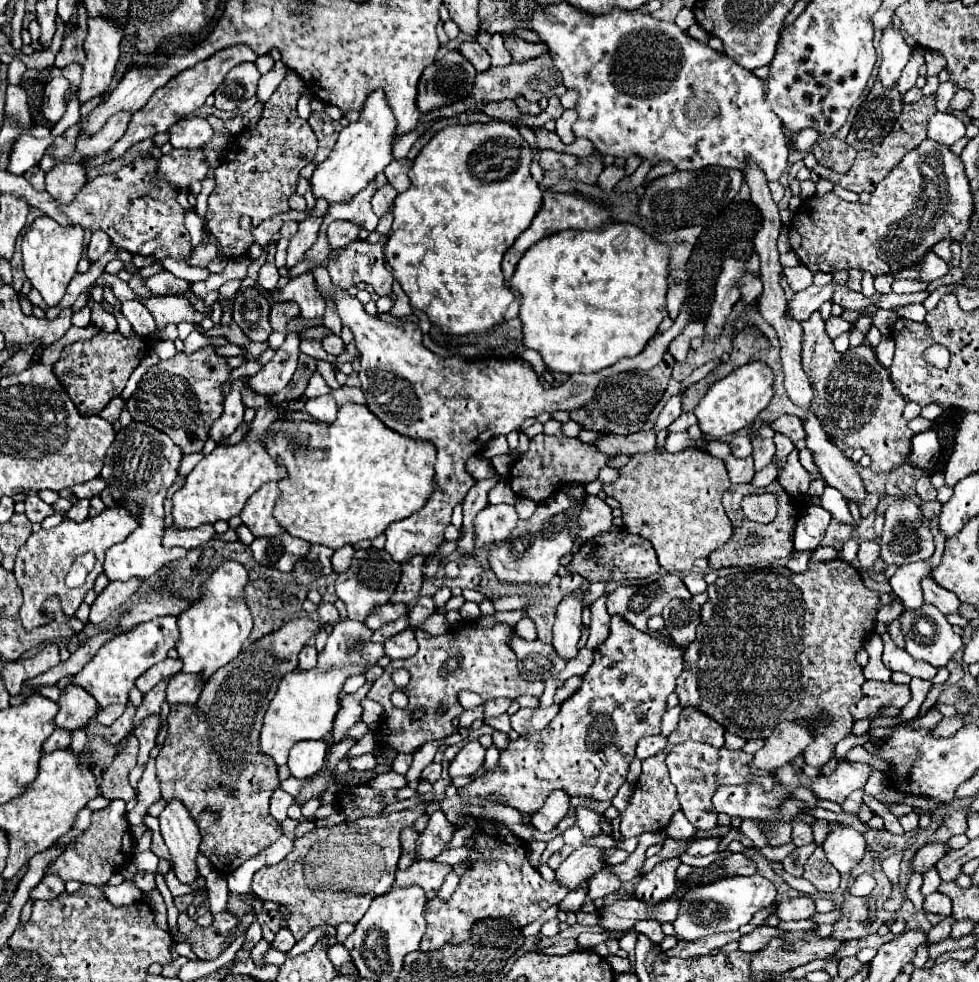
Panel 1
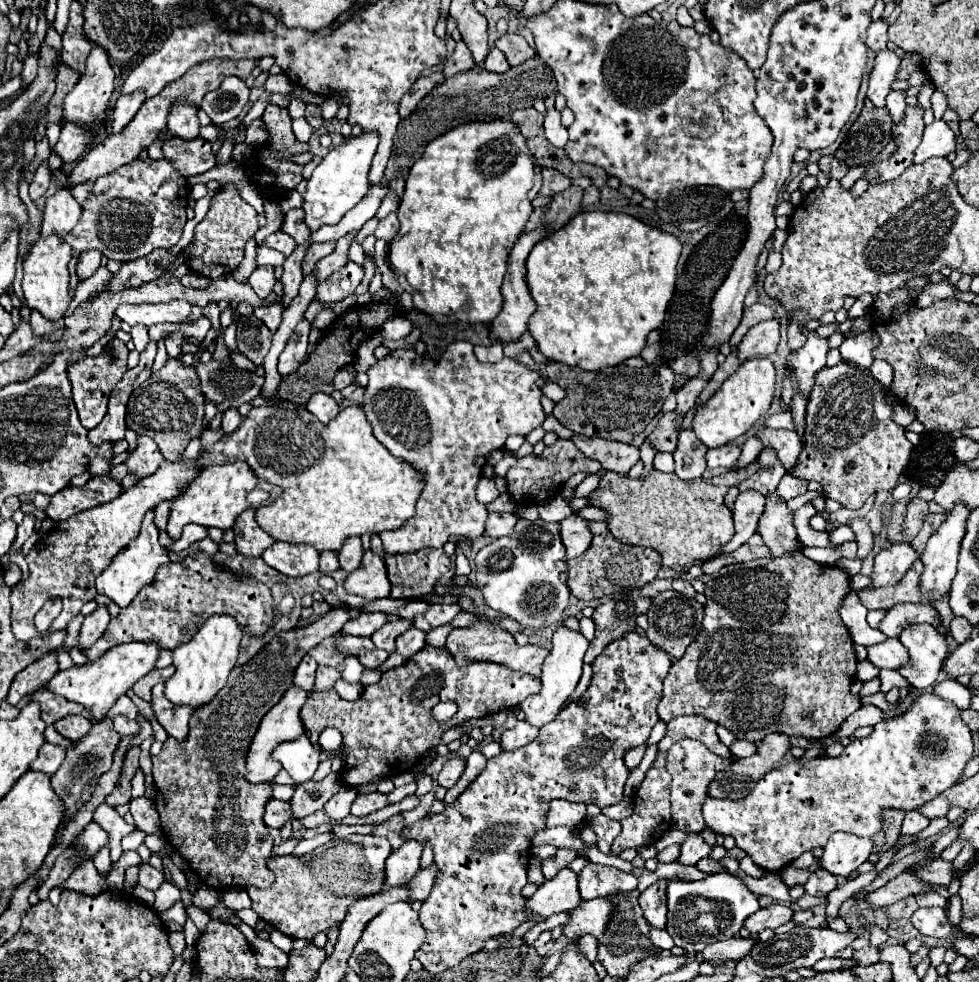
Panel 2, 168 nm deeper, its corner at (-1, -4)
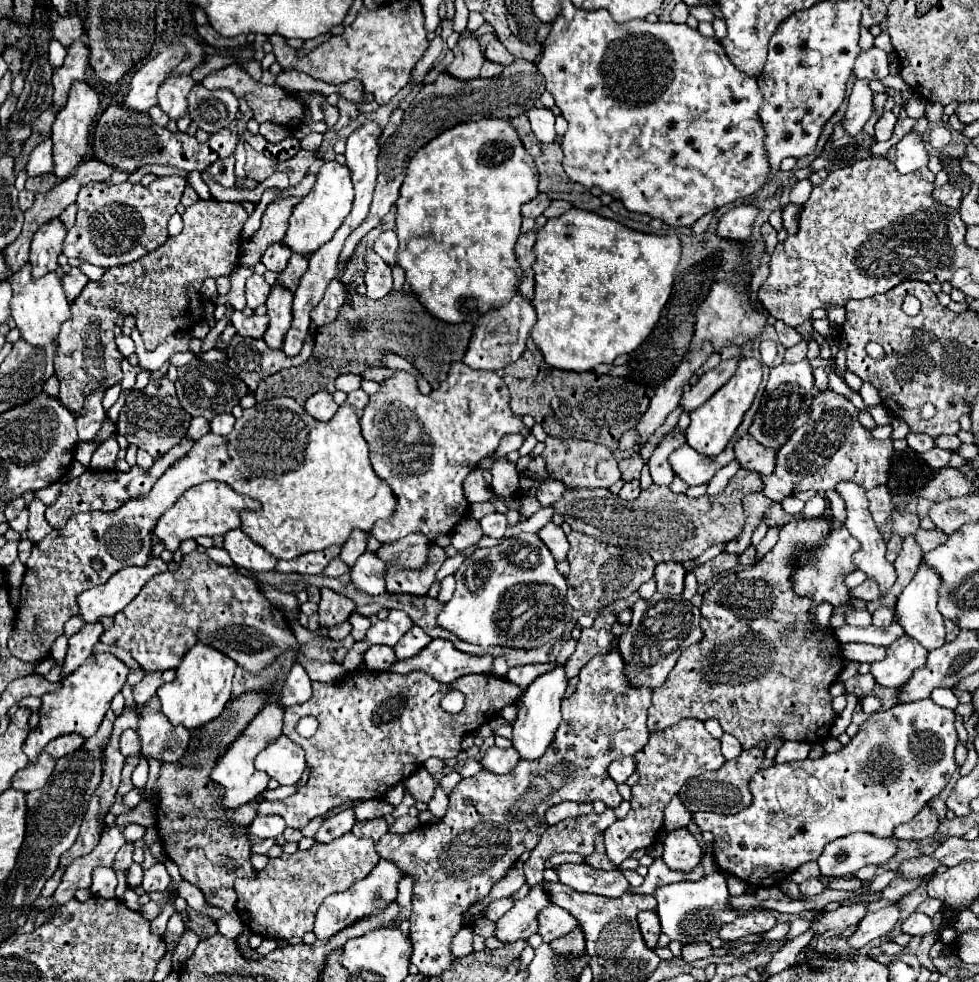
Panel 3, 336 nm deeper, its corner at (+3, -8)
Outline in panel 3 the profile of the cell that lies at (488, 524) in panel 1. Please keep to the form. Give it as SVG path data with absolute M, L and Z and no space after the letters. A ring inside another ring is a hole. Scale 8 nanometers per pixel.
M493 512L493 514L487 514L483 520L481 520L481 528L485 532L485 536L489 538L495 538L495 540L501 540L505 530L507 530L507 518L499 512Z

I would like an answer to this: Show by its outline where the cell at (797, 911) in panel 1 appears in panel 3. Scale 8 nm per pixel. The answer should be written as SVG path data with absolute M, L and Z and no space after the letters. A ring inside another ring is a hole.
M755 908L751 912L741 914L733 924L725 924L719 930L719 938L725 940L725 942L733 942L733 940L739 940L739 938L749 936L749 934L769 932L775 924L777 924L777 920L775 920L771 910Z

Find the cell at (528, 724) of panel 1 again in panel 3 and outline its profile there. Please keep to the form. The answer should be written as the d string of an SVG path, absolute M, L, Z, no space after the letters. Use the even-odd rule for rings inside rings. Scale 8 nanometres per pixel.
M491 746L487 748L481 764L483 770L495 772L495 774L507 774L511 772L511 768L515 768L515 764L519 762L519 752L511 746L511 748L499 748L499 746Z

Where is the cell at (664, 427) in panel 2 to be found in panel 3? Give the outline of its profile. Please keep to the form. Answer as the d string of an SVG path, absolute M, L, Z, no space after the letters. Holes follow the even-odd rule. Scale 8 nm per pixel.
M633 452L631 456L627 456L627 458L623 458L623 460L619 462L621 478L623 478L625 482L629 482L629 480L637 480L639 474L641 474L641 468L643 468L643 466L645 466L645 460L643 460L641 452Z

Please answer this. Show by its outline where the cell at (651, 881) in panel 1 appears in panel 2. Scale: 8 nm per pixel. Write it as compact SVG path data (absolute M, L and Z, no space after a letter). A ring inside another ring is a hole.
M659 880L655 884L651 884L645 892L641 892L639 896L639 904L641 910L647 918L647 922L651 924L651 928L665 928L665 914L667 914L667 880Z

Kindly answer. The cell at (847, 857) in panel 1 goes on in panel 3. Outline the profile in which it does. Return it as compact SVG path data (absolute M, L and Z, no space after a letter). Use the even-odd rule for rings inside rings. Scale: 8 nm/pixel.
M851 834L829 842L817 858L823 876L849 876L867 864L883 864L897 854L893 838Z

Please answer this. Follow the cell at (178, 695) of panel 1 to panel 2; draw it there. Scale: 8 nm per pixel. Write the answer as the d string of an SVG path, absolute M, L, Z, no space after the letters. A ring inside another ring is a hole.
M155 684L151 694L153 694L151 708L153 708L153 714L155 714L157 722L175 740L185 740L187 732L189 732L189 716L193 714L193 708L171 706L171 702L163 694L163 684Z

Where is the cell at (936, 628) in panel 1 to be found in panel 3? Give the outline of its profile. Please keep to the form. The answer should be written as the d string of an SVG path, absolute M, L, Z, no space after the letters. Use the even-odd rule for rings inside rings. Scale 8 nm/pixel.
M903 634L889 646L885 660L871 664L871 674L881 686L901 688L913 676L915 670L923 668L927 656L929 652L919 646L919 642Z

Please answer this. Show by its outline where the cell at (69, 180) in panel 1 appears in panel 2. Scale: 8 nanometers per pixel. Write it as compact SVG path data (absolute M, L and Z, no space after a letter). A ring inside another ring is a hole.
M61 188L55 192L55 196L47 198L41 236L47 238L51 234L57 234L59 238L63 238L67 232L73 230L79 218L81 218L81 206L75 202L75 198L67 188Z

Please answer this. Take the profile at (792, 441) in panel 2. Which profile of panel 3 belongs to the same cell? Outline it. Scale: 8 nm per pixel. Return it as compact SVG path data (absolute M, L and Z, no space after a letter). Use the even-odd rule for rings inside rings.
M743 434L737 440L737 444L733 446L733 450L735 450L737 460L741 462L741 468L745 468L745 470L755 470L761 476L767 476L775 470L777 450L765 448L751 434Z

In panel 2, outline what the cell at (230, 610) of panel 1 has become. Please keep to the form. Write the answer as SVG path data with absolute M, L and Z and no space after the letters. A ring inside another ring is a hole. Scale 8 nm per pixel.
M225 614L211 616L191 638L191 642L181 644L173 650L173 666L177 668L175 674L165 682L165 696L175 706L191 706L199 708L209 704L217 692L225 686L229 672L233 670L237 656L239 656L239 642L241 642L241 628L239 624Z

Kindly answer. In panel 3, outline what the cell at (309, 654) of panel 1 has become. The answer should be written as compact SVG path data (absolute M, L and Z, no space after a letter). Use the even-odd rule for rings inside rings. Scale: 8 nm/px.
M295 662L291 666L287 678L285 678L279 704L289 708L289 706L295 706L295 704L303 704L309 698L311 698L311 678L309 678L307 670L301 664Z

